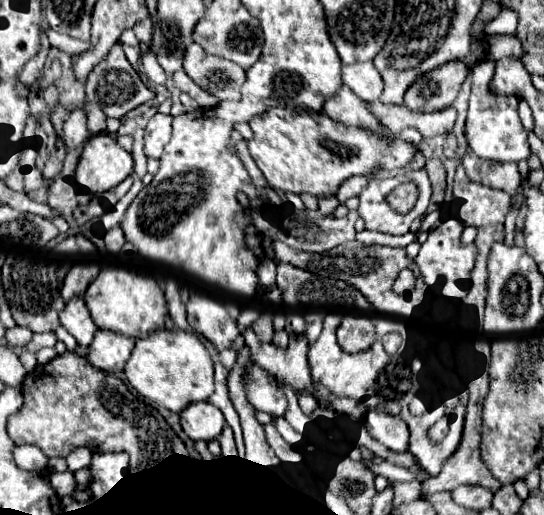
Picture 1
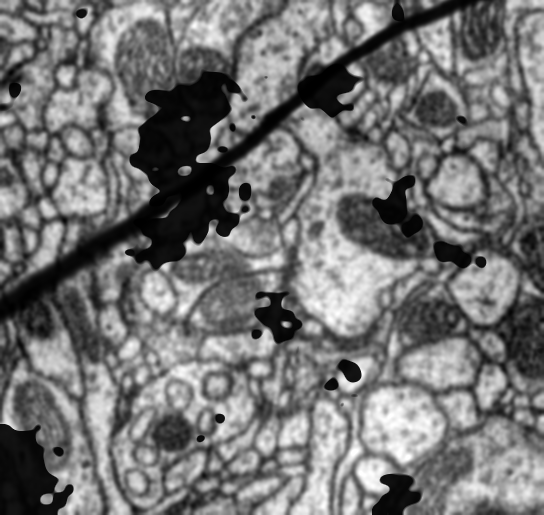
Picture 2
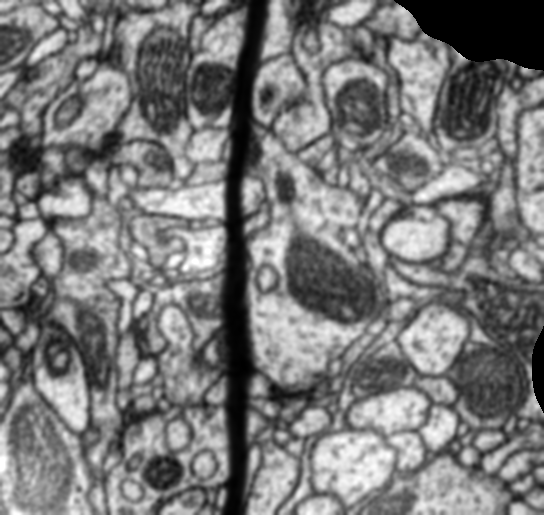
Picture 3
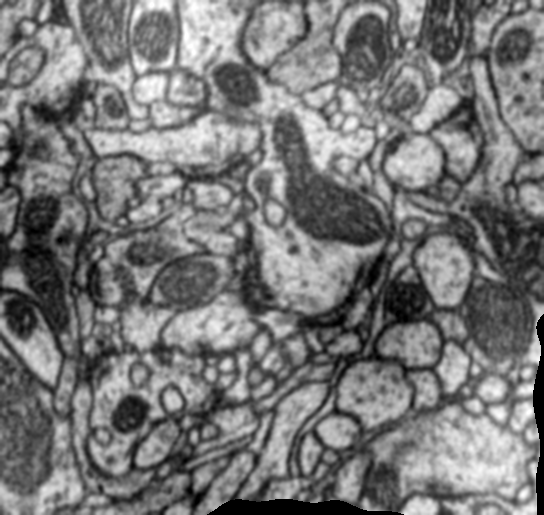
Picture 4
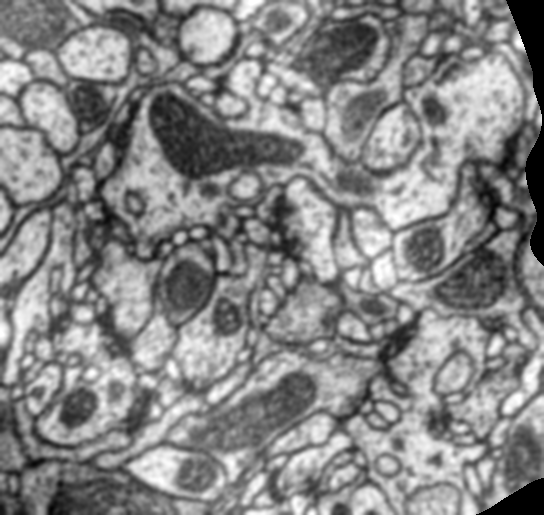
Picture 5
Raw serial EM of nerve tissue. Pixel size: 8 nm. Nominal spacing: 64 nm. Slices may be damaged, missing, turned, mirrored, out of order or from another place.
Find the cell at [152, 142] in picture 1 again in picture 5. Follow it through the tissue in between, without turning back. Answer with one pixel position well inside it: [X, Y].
[293, 80]

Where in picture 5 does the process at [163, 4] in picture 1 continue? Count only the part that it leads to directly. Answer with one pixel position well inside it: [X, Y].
[357, 50]

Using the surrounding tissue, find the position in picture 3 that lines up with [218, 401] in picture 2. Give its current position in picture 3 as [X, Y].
[218, 444]

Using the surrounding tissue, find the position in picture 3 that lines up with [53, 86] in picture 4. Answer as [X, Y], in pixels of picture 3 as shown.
[94, 135]

